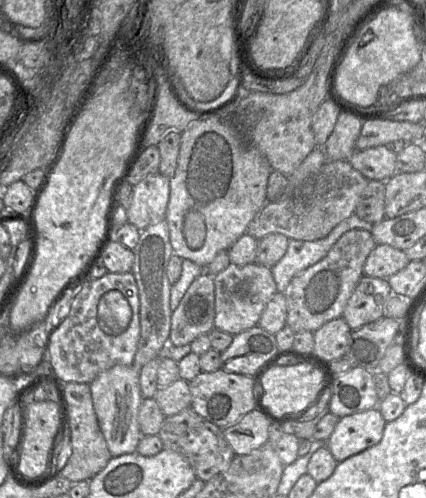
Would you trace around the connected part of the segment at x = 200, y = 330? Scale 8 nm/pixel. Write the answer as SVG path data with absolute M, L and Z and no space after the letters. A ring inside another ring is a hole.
M204 272L189 286L172 312L169 344L183 346L214 329L215 295L213 277Z

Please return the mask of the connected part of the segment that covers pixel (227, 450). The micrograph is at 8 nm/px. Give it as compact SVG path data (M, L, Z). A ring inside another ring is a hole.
M191 407L175 415L166 416L158 436L164 449L180 454L193 469L196 478L204 482L228 469L236 456L224 437L223 429L198 415Z

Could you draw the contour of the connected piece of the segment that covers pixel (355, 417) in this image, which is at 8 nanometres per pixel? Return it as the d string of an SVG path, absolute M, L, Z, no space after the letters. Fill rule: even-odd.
M377 407L340 417L326 447L337 462L342 462L379 443L385 424Z

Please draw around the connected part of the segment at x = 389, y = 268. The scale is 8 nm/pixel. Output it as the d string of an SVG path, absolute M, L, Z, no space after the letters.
M377 244L366 259L363 274L373 278L388 279L405 268L409 262L405 251L387 244Z

